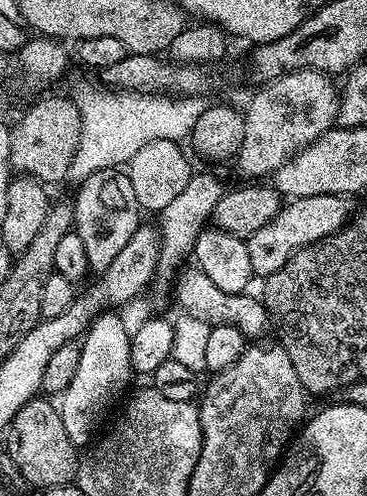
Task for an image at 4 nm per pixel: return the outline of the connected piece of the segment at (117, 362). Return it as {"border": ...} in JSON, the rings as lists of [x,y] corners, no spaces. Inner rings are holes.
{"border":[[[104,310],[87,328],[81,339],[81,365],[77,365],[73,381],[57,403],[61,421],[65,421],[65,433],[69,433],[69,441],[76,445],[92,442],[99,418],[106,413],[107,406],[126,389],[127,382],[133,379],[130,348],[129,327],[123,324],[122,317],[114,310]]]}

